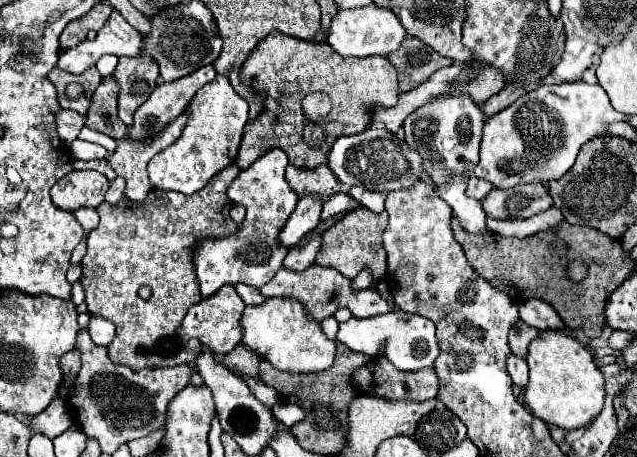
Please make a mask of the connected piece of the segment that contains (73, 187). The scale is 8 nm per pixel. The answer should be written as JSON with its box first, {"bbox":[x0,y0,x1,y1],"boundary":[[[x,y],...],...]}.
{"bbox":[51,171,109,209],"boundary":[[[71,171],[51,187],[51,199],[59,209],[99,207],[105,199],[109,181],[97,171]]]}

